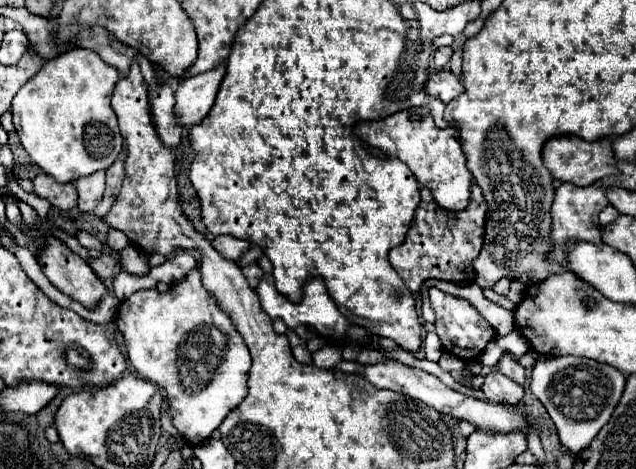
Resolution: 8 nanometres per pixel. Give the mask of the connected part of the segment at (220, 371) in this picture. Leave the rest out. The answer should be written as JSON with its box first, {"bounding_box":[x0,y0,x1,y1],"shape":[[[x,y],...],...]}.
{"bounding_box":[116,267,252,445],"shape":[[[196,267],[188,271],[188,275],[178,285],[172,285],[168,293],[160,293],[156,289],[140,289],[132,293],[126,301],[122,301],[116,323],[124,335],[128,359],[136,369],[138,377],[154,381],[166,389],[172,423],[190,445],[198,445],[206,437],[210,437],[210,433],[218,429],[222,419],[248,395],[244,377],[252,365],[250,351],[230,317],[216,305],[214,297],[202,287],[200,271]]]}

